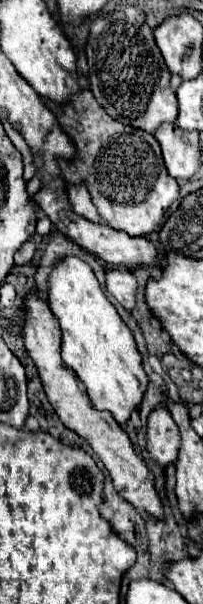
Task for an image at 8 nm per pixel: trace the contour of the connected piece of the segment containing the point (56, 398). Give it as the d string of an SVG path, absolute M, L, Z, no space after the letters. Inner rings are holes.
M26 297L24 325L26 325L24 327L26 351L30 353L30 357L34 359L36 367L38 367L48 401L54 407L60 421L68 429L76 431L84 441L88 441L88 445L94 449L94 453L102 459L104 467L110 471L114 489L118 491L118 495L122 499L126 499L138 511L148 513L154 519L162 519L164 511L162 511L162 501L154 489L154 473L146 467L142 457L134 451L130 437L114 421L114 417L110 417L110 413L106 413L106 411L98 411L98 409L94 411L94 407L88 401L88 393L82 385L82 381L70 367L64 365L64 361L60 357L60 325L58 325L54 313L50 311L48 303L42 297Z

